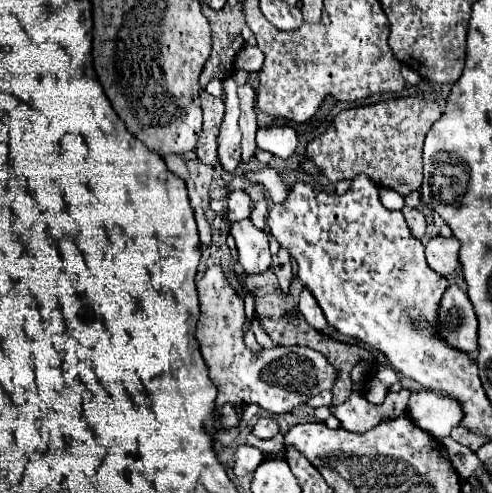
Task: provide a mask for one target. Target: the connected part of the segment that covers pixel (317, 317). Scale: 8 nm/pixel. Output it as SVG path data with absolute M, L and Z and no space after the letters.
M303 289L301 301L299 301L299 309L301 309L303 317L307 319L307 323L309 323L311 327L315 327L317 331L321 331L321 329L327 325L327 321L323 319L323 311L321 311L319 303L315 301L315 297L311 295L311 291Z

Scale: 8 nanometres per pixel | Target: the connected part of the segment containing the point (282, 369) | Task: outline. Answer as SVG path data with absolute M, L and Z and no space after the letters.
M213 265L207 267L203 277L197 281L197 293L199 293L199 305L201 305L201 315L197 321L197 341L201 355L205 359L205 365L209 369L209 379L217 387L217 413L225 403L231 403L235 407L243 407L257 403L271 411L271 413L289 413L297 407L301 407L309 397L319 395L325 389L333 389L333 383L337 379L335 367L317 351L309 347L275 347L275 349L263 349L261 353L253 353L245 347L243 343L243 333L241 327L245 323L245 311L243 311L243 301L237 297L235 289L227 283L223 269Z

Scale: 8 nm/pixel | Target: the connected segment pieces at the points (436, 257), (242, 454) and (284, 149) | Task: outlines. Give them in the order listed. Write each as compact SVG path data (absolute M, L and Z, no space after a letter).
M433 237L425 247L427 263L433 271L437 271L443 277L453 275L453 271L459 265L459 241L455 237Z
M239 445L235 451L235 465L233 465L235 477L253 473L261 461L265 461L265 455L259 449L255 449L251 445Z
M269 127L257 131L257 147L281 159L287 159L297 149L297 133L291 127Z

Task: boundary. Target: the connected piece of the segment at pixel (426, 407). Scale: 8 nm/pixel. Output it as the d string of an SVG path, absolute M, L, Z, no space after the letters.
M415 391L411 393L407 415L423 431L437 439L449 437L451 429L461 425L463 409L459 401L437 393L437 391Z

